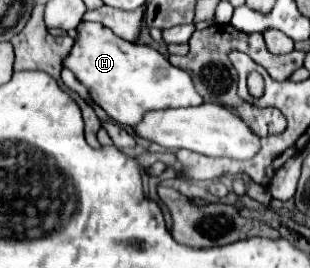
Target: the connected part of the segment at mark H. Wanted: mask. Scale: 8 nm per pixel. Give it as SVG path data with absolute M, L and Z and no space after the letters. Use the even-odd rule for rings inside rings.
M79 23L75 45L65 57L63 67L71 69L89 91L91 101L121 125L137 125L147 109L193 107L203 103L187 71L173 67L153 47L135 45L115 37L115 33L101 23Z

